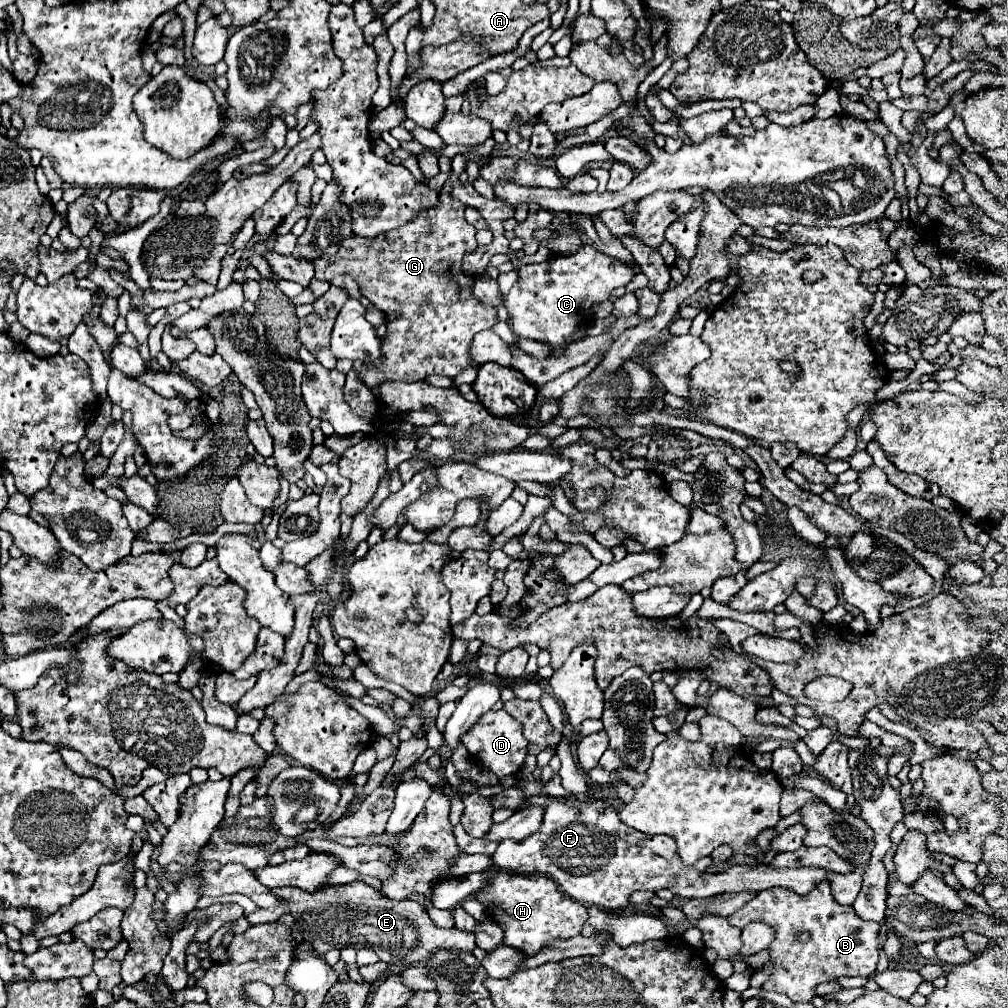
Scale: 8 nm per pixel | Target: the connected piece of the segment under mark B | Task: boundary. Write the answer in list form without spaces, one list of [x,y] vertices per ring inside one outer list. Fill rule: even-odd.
[[[821,880],[809,894],[797,894],[789,888],[763,890],[727,920],[735,928],[743,928],[749,922],[765,922],[775,928],[775,938],[767,948],[767,964],[773,966],[773,974],[761,988],[787,994],[793,1002],[811,1002],[815,998],[813,990],[823,982],[841,976],[871,976],[877,968],[881,926],[861,920],[853,906],[835,902],[827,880]],[[803,932],[809,934],[809,942],[797,940]]]

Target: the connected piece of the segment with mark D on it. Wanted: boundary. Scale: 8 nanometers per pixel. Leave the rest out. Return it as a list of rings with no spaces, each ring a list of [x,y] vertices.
[[[489,710],[487,714],[483,714],[479,718],[477,724],[473,724],[461,738],[461,742],[465,744],[465,748],[469,750],[469,754],[483,764],[485,768],[489,768],[491,772],[495,772],[497,776],[511,776],[517,774],[525,762],[527,756],[527,740],[523,738],[523,728],[519,726],[519,722],[515,722],[505,710]]]

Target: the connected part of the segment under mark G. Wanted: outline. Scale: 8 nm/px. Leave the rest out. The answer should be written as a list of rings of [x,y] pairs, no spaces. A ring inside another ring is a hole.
[[[455,156],[451,160],[451,170],[453,174],[449,176],[445,188],[439,192],[439,202],[435,208],[429,212],[423,212],[415,216],[411,222],[377,234],[373,238],[363,238],[363,236],[349,236],[343,240],[341,248],[337,254],[325,258],[319,258],[313,262],[315,266],[315,278],[323,282],[331,282],[335,274],[349,274],[357,286],[359,292],[371,300],[373,306],[377,306],[387,320],[387,334],[383,338],[383,356],[379,368],[369,368],[361,366],[361,380],[369,386],[375,388],[383,380],[403,380],[403,382],[419,382],[425,380],[429,374],[439,374],[439,376],[457,376],[463,368],[471,366],[471,360],[467,358],[473,336],[485,328],[491,328],[497,324],[497,308],[483,304],[479,298],[473,294],[473,276],[467,276],[461,268],[463,256],[467,252],[473,252],[477,248],[475,242],[475,228],[465,220],[463,212],[465,206],[461,202],[455,202],[451,198],[451,186],[455,180],[459,180],[459,174],[463,172],[465,162],[463,156]]]

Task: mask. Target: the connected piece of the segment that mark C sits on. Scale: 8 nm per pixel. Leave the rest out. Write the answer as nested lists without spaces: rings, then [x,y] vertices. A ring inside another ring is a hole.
[[[581,244],[575,254],[551,256],[541,264],[523,266],[519,280],[505,296],[505,308],[509,310],[509,326],[515,336],[541,340],[561,348],[579,324],[591,318],[591,306],[607,300],[615,288],[631,282],[635,272],[617,262],[591,244]]]

